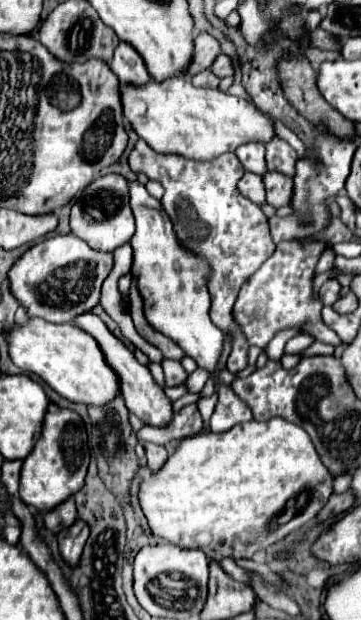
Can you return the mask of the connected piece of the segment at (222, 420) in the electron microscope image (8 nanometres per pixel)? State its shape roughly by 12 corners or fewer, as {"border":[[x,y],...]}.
{"border":[[228,385],[218,387],[210,429],[220,433],[252,419]]}

